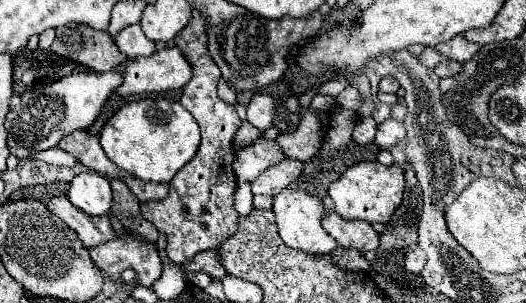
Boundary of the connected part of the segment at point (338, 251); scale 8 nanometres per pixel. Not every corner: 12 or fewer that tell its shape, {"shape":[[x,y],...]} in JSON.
{"shape":[[339,246],[333,260],[343,270],[367,272],[363,252]]}

